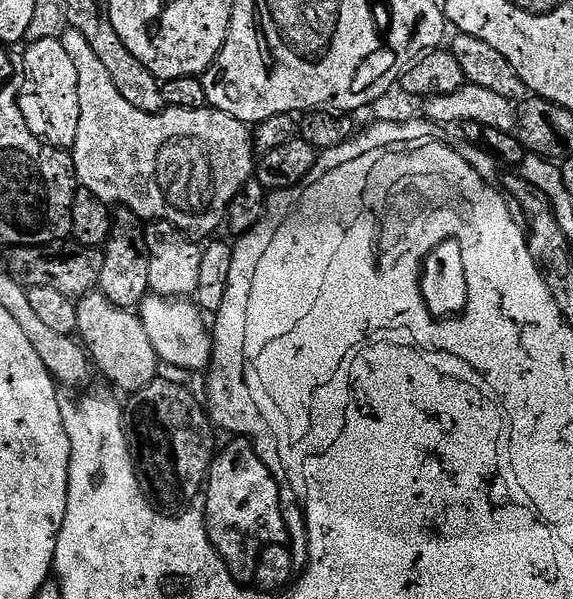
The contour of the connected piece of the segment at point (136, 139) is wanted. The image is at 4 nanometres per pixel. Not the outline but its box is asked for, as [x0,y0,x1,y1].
[59,28,221,223]

